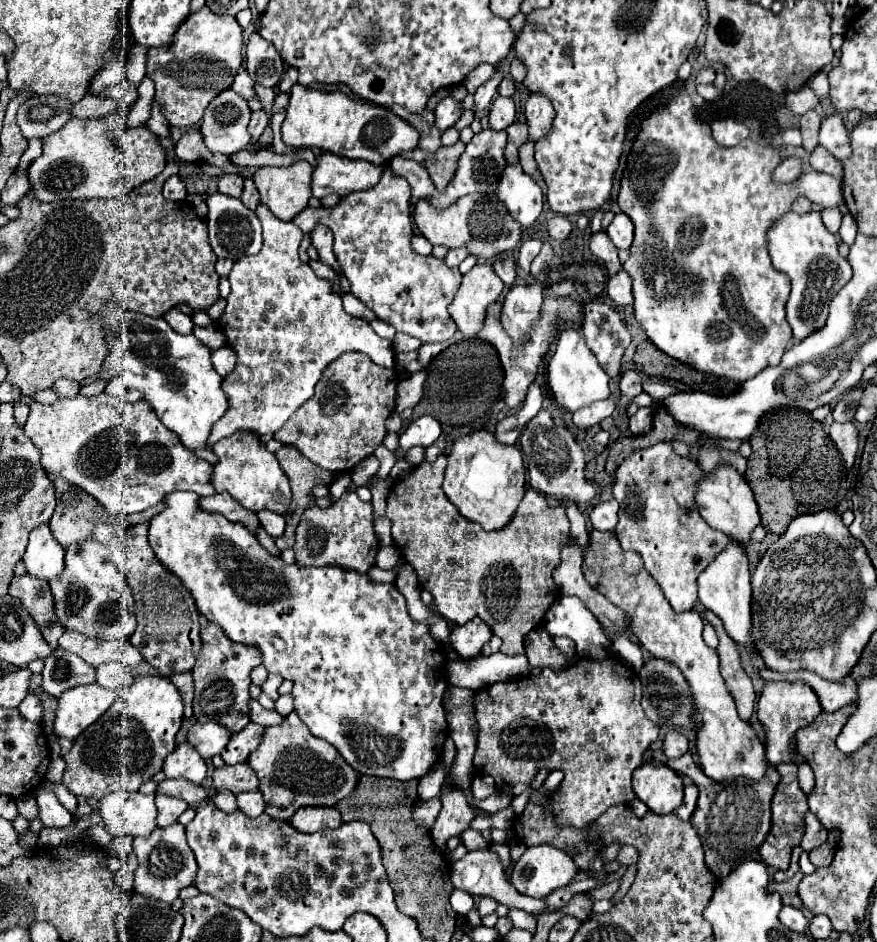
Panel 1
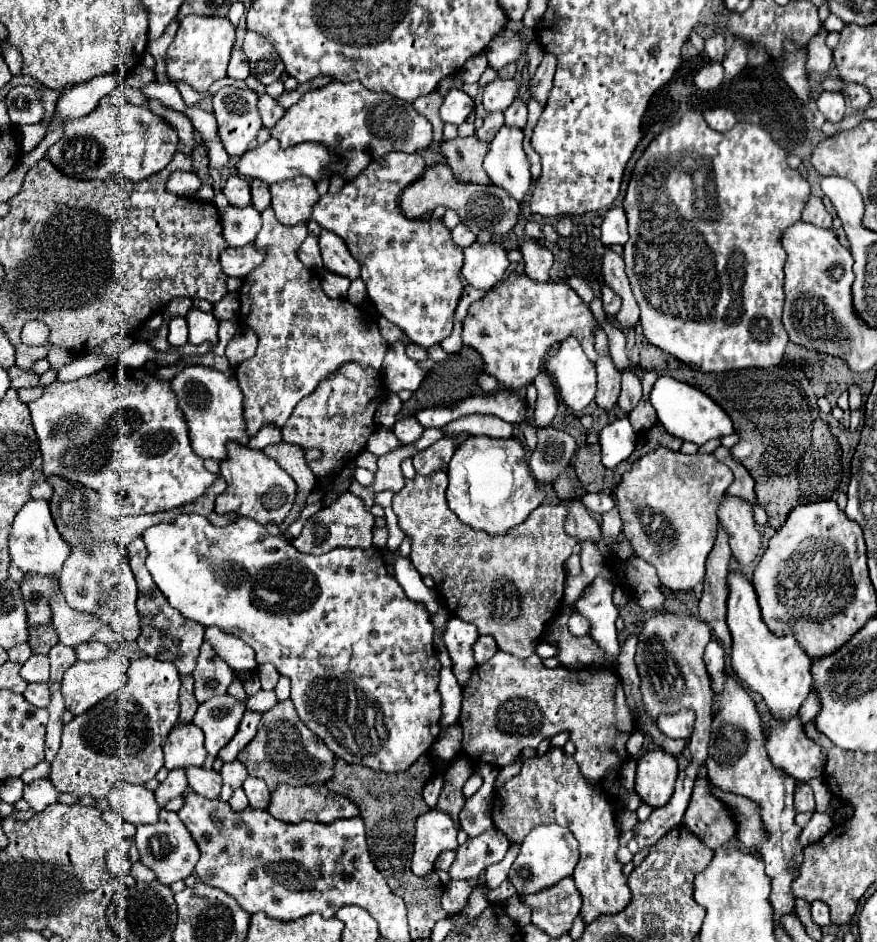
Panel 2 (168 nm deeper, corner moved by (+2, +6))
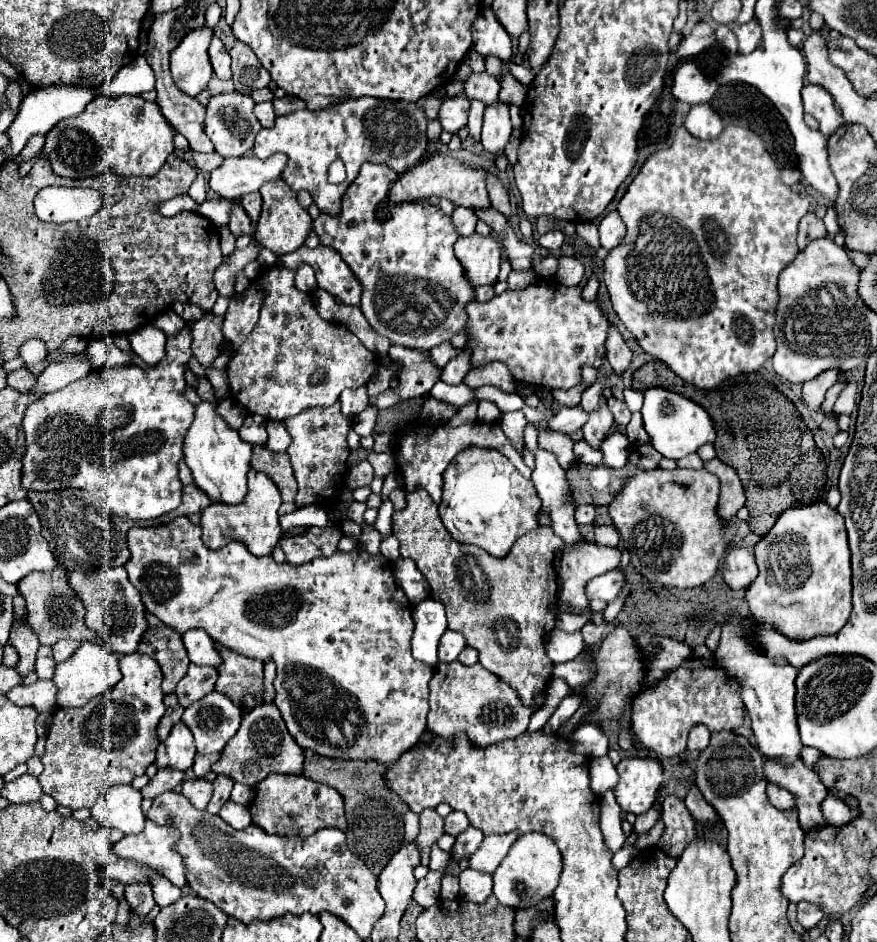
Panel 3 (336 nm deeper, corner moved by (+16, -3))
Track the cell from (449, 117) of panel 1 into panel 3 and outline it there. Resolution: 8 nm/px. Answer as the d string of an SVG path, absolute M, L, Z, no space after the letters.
M464 96L446 98L440 106L440 112L438 112L438 120L442 124L442 130L454 134L460 128L464 128L466 120L468 120L468 106L470 106L470 102Z

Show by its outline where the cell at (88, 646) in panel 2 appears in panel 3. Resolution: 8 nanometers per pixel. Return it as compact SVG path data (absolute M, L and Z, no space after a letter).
M60 640L60 642L56 642L56 646L52 646L54 660L56 662L68 660L78 650L78 646L80 646L80 642L76 642L76 640Z

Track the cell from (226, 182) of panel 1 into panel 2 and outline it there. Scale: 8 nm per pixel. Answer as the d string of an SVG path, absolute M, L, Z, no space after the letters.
M230 175L224 187L224 195L228 197L230 205L238 205L238 207L246 207L252 205L250 201L250 181L242 179L238 175Z

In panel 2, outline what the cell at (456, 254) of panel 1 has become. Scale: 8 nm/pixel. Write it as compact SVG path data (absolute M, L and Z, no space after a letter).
M458 223L454 229L452 229L452 233L454 233L454 241L456 241L456 245L458 247L468 247L468 245L472 245L474 241L476 241L476 235L466 227L466 225L462 225L462 223Z

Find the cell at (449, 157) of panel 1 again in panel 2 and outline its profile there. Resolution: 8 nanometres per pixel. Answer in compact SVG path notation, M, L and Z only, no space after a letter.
M476 135L472 137L456 137L452 141L446 141L442 145L442 153L444 153L444 161L454 167L452 171L468 183L484 183L490 185L490 177L486 177L484 169L482 169L482 161L486 151L490 149L490 143L480 141Z

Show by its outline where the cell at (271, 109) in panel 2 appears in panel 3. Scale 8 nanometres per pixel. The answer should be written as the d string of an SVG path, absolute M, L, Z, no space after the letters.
M262 102L262 104L256 104L254 106L254 114L258 118L258 122L262 124L262 128L270 128L274 124L274 108L272 108L272 102Z

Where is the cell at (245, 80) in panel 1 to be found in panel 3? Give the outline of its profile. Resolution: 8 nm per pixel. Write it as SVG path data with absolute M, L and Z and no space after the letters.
M214 38L208 52L210 52L210 62L212 62L212 68L214 68L214 74L220 80L230 80L232 78L232 72L230 72L230 54L226 52L224 44L218 38Z

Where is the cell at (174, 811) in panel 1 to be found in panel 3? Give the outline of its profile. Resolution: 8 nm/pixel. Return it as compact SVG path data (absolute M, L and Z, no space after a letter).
M158 770L156 776L140 790L144 798L154 800L156 796L176 790L184 780L184 772L176 772L176 770Z

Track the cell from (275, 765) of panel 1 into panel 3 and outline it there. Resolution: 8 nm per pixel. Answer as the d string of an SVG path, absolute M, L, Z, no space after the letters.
M260 704L242 718L240 730L232 736L232 742L222 750L222 758L212 766L216 774L226 774L234 782L256 786L268 774L296 774L304 772L304 750L288 734L280 710L276 704Z

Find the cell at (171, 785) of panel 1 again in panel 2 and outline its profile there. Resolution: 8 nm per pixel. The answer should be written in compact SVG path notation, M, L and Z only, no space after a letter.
M188 767L186 769L188 785L192 791L208 797L208 799L218 799L220 787L222 787L222 777L214 769L202 769L202 767Z

